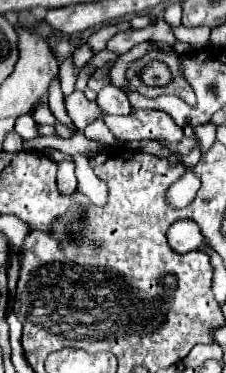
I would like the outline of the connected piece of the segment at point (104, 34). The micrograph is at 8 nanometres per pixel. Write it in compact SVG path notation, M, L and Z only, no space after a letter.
M120 22L120 24L114 24L114 26L102 26L98 32L94 32L94 34L88 38L86 44L92 48L92 52L100 52L100 50L106 48L106 42L108 42L114 34L118 34L118 32L122 32L122 30L128 30L128 28L130 28L128 22Z

